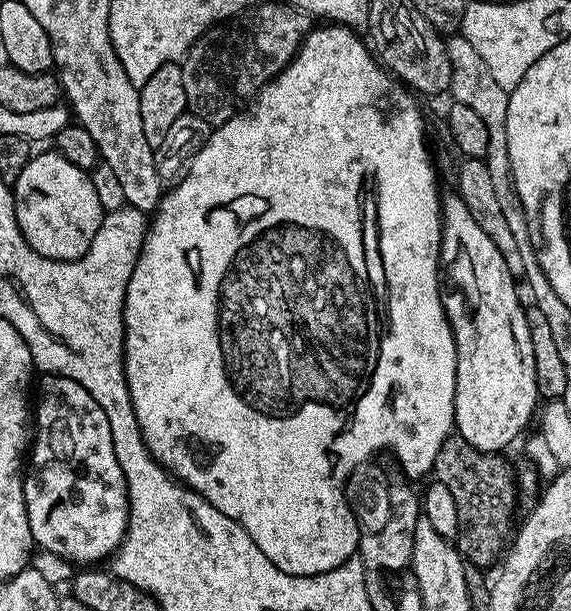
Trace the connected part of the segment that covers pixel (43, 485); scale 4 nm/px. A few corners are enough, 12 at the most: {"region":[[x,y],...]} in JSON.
{"region":[[39,378],[24,498],[32,539],[115,553],[128,488],[86,387]]}

